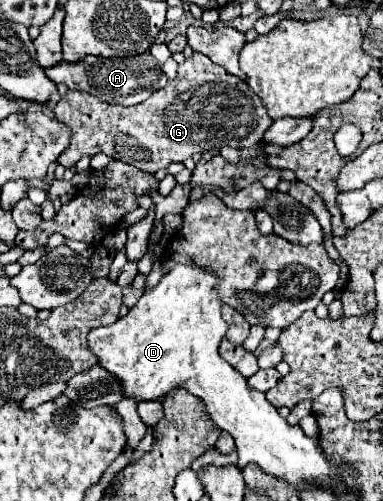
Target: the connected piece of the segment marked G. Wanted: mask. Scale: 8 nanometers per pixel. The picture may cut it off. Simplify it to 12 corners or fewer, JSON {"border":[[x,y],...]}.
{"border":[[194,52],[136,106],[66,92],[58,164],[104,152],[150,174],[238,150],[272,124],[244,80]]}

